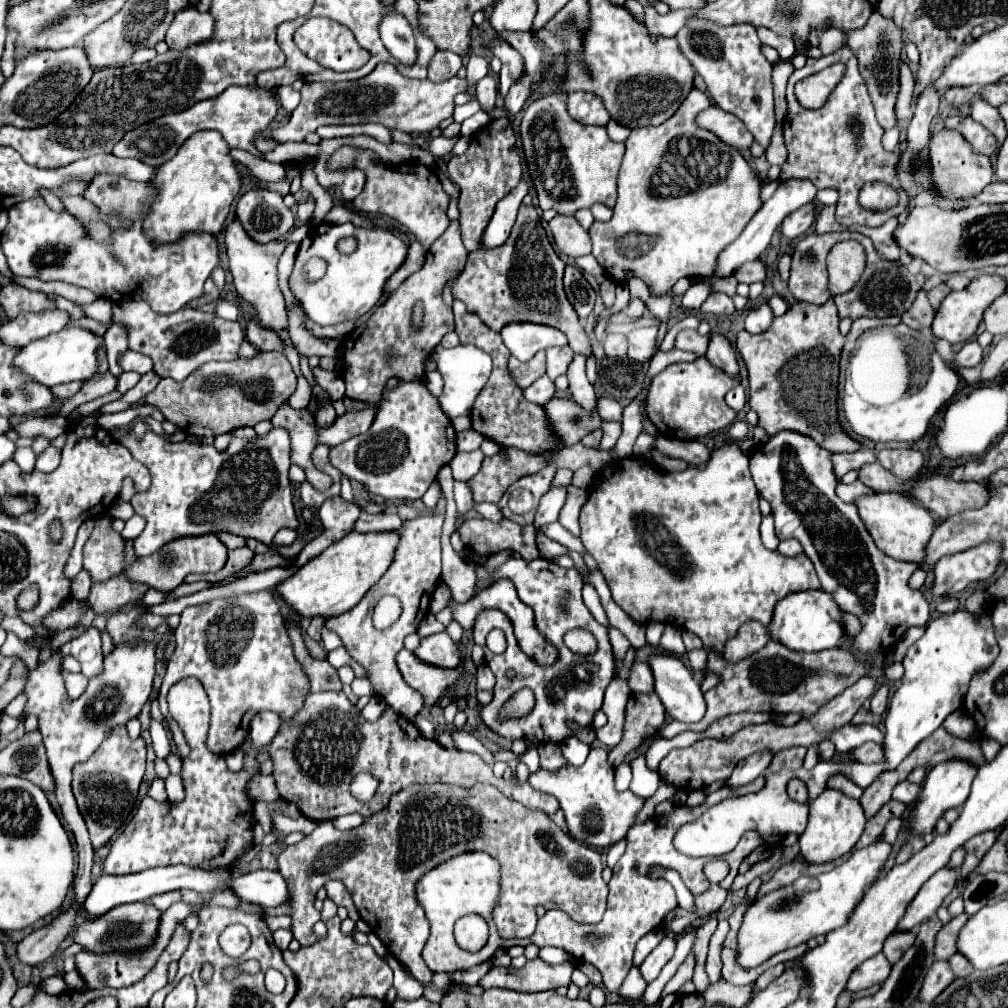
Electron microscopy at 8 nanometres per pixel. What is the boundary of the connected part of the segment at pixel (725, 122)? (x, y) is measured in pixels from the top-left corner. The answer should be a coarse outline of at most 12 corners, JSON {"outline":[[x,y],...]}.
{"outline":[[716,105],[696,115],[712,131],[738,151],[754,143],[752,133],[732,113]]}

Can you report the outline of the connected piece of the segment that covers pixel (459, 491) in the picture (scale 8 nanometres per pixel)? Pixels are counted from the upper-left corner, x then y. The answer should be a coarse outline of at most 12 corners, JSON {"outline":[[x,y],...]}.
{"outline":[[454,483],[457,513],[456,529],[473,507],[466,483]]}

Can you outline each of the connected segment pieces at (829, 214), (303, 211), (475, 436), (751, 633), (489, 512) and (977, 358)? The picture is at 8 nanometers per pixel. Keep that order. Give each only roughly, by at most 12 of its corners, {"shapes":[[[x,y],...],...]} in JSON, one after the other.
{"shapes":[[[834,205],[822,207],[816,217],[816,233],[844,231],[834,217]],[[312,199],[298,203],[296,217],[302,223],[312,217]],[[474,429],[456,433],[458,451],[476,451],[484,437]],[[750,621],[728,641],[724,659],[738,663],[768,643],[766,627]],[[474,505],[484,519],[500,521],[504,517],[496,505]],[[968,341],[952,359],[952,367],[974,367],[982,347]]]}

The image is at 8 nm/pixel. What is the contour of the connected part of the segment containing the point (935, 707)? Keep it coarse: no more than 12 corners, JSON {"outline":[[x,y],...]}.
{"outline":[[988,611],[940,615],[908,649],[886,761],[798,769],[808,799],[844,773],[866,789],[962,707],[998,657]]}

